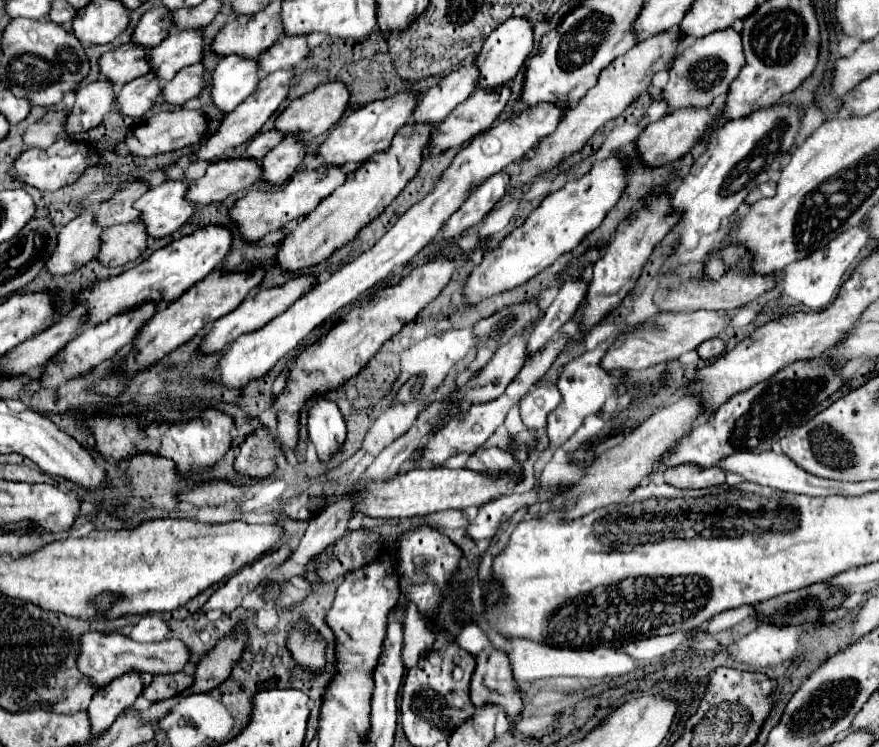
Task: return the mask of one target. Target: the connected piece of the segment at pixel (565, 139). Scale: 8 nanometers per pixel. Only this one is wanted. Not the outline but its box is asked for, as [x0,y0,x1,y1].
[512,30,686,186]

